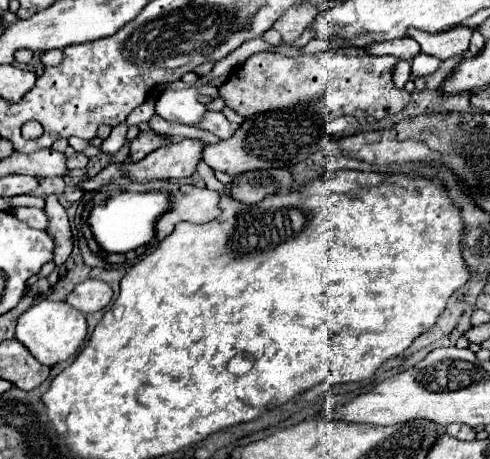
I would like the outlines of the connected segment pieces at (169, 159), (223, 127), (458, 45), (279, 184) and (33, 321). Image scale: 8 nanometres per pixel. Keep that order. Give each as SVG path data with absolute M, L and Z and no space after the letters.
M184 139L166 147L152 151L144 161L124 163L128 179L134 183L148 183L154 179L186 179L196 171L198 161L202 159L204 143L196 139Z
M208 111L204 113L204 121L200 121L200 125L196 125L198 129L204 129L204 131L210 131L214 133L216 137L220 139L228 139L232 135L232 129L230 129L230 123L228 119L218 111Z
M458 25L450 31L444 31L444 33L436 33L436 35L430 35L430 33L424 33L424 31L410 31L412 39L416 39L422 47L424 53L428 55L434 55L438 59L448 59L448 57L460 57L466 49L468 49L468 43L470 43L470 37L472 37L474 29L468 27L468 25Z
M258 169L236 177L228 187L226 195L240 203L258 203L270 193L282 193L292 189L292 175L286 169Z
M40 301L38 305L30 307L16 323L16 339L44 365L52 367L56 363L66 361L70 355L74 355L78 351L78 347L82 347L84 339L86 339L86 317L84 313L72 309L68 303L64 301Z

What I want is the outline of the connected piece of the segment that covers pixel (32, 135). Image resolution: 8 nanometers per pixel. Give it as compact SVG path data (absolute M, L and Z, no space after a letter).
M29 121L21 128L22 136L27 139L36 139L43 132L43 127L37 121Z

